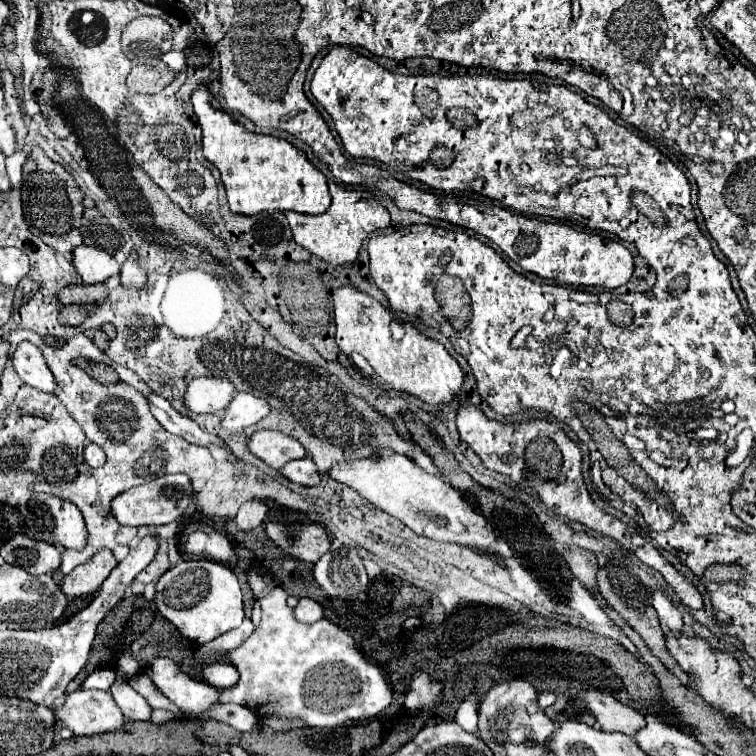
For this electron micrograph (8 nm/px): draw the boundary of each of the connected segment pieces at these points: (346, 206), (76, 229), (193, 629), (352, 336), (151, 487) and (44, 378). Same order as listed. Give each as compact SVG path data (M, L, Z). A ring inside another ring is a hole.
M328 182L328 188L330 188L330 196L332 196L332 204L330 204L328 212L324 212L320 216L304 216L298 212L284 212L284 214L290 222L294 240L300 246L304 246L308 252L320 256L322 260L338 266L338 264L354 262L360 252L362 240L368 234L386 228L390 224L390 214L376 198L372 198L364 190L348 190L336 182Z
M34 148L24 164L22 178L22 206L24 218L30 230L40 236L48 246L60 254L72 254L82 244L80 220L82 220L82 192L74 178L54 160L50 160L40 148Z
M186 560L170 568L156 584L154 602L162 616L170 620L182 636L196 644L206 644L220 634L238 628L244 620L242 590L236 574L230 566L212 560Z
M354 284L336 288L336 292L332 292L332 302L336 344L348 356L352 352L364 356L364 377L373 380L384 390L402 390L428 404L444 404L454 400L456 392L462 388L464 372L438 340L420 334L410 322L406 322L404 338L394 340L390 330L394 312L366 292L360 292Z
M172 474L172 476L162 476L156 480L150 480L148 484L140 484L136 488L128 488L120 492L112 500L112 516L126 526L160 526L174 522L182 514L186 514L188 506L192 504L192 486L186 474Z
M20 342L14 356L12 356L12 364L18 372L18 376L34 386L36 390L42 392L54 392L56 390L56 378L52 376L44 354L40 352L40 348L32 342Z

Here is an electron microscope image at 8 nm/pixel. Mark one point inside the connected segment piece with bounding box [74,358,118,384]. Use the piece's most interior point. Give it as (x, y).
(106, 374)

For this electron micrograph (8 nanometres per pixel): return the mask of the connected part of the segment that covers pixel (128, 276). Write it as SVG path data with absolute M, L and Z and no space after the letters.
M132 252L122 266L122 284L142 288L144 282L146 282L146 274L136 266L136 252Z

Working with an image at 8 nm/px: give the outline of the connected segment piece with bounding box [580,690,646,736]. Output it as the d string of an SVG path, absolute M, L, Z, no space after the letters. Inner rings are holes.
M590 690L586 694L580 694L580 698L606 732L622 732L634 736L640 728L646 726L646 718L638 710L624 706L614 696Z

